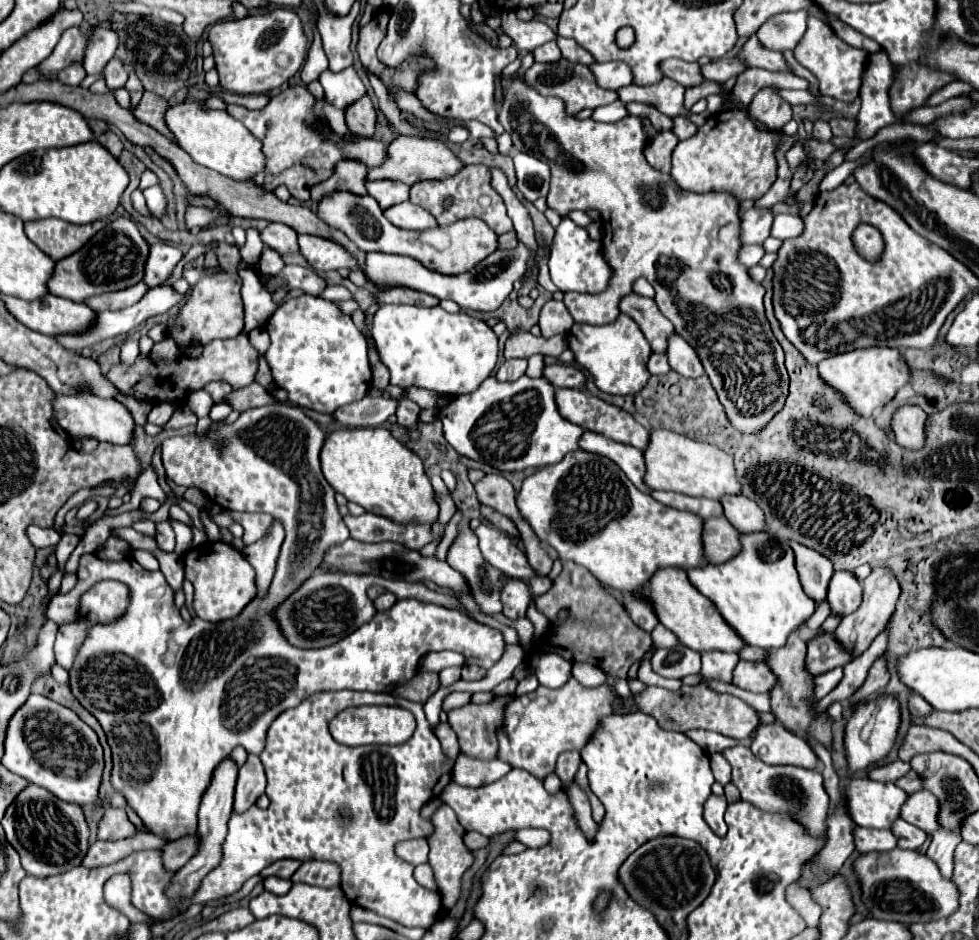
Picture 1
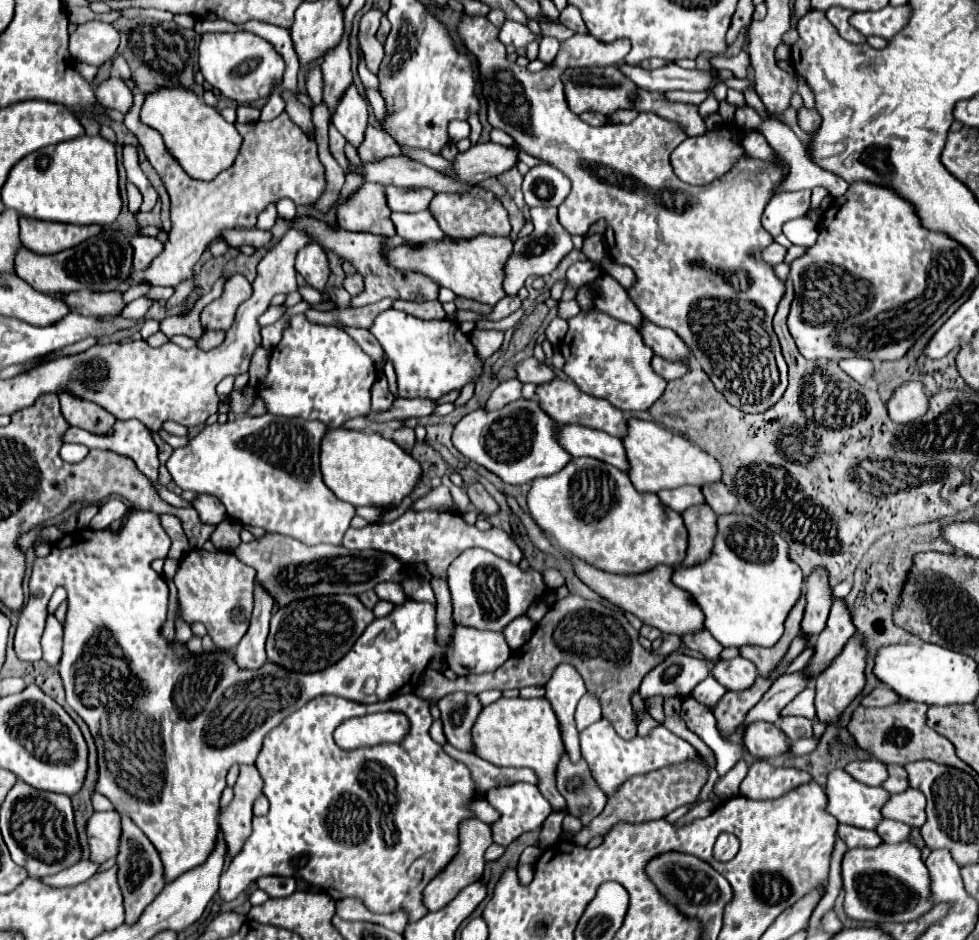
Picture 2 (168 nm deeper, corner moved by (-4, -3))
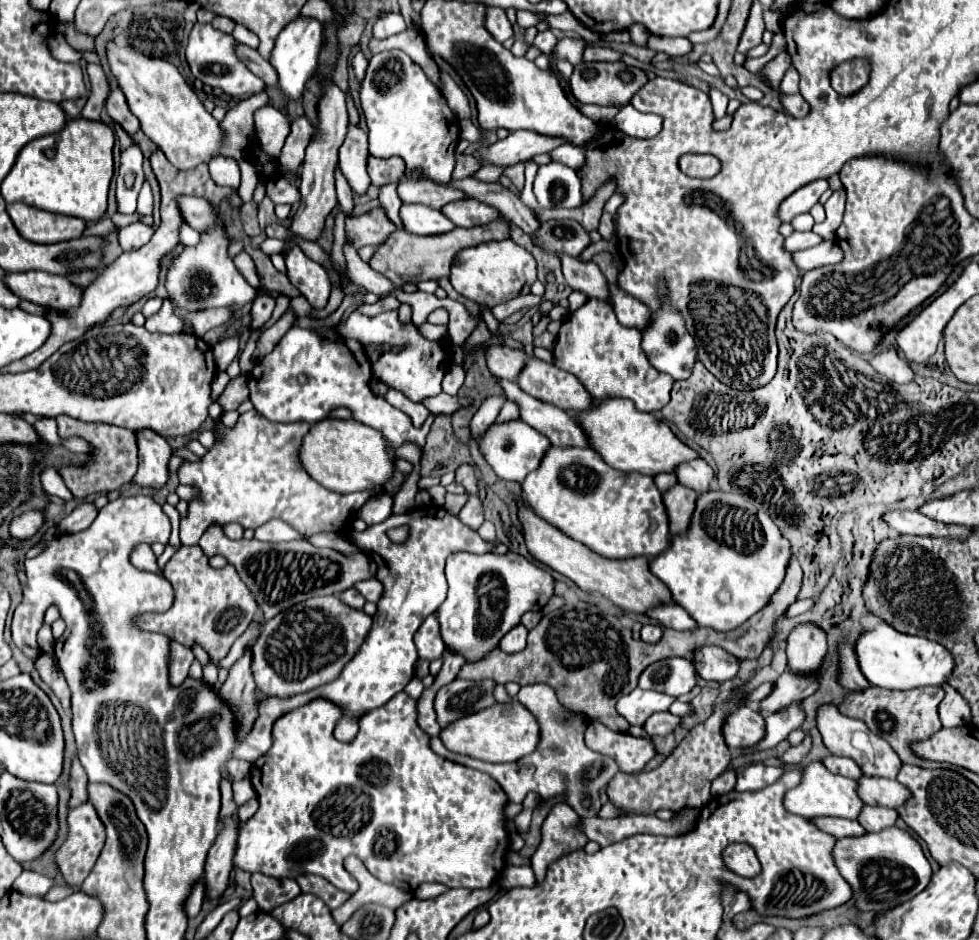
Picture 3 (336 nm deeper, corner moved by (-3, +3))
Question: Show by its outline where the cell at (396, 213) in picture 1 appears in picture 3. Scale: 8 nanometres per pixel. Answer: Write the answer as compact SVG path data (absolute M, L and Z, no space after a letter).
M403 205L401 221L405 231L415 235L441 235L455 229L455 225L441 211L427 205Z

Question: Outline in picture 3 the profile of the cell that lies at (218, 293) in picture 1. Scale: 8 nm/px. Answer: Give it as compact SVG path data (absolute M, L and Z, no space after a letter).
M241 251L241 253L235 257L235 265L237 265L237 269L243 273L243 277L245 277L251 285L255 285L255 289L259 289L259 277L257 277L257 273L255 273L255 263L253 263L253 259L251 259L245 251Z

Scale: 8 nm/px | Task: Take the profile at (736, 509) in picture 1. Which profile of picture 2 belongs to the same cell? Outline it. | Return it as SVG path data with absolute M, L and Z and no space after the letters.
M712 483L712 487L702 487L706 503L714 509L716 515L728 515L736 513L738 509L738 499L728 491L724 483Z

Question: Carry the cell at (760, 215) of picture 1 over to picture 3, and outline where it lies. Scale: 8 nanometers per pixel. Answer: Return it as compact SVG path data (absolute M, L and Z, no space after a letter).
M819 179L805 185L803 189L797 189L781 203L779 207L781 221L791 221L795 215L809 213L809 209L819 201L819 197L823 195L823 191L827 191L827 187L829 187L829 179Z

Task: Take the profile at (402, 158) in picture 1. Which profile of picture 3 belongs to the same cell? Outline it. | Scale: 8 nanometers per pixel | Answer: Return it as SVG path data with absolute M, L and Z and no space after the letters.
M513 131L509 133L507 139L497 141L491 147L483 147L481 151L475 153L475 157L479 161L483 161L485 165L515 165L515 163L523 163L529 161L535 155L541 153L549 153L555 147L567 143L561 137L547 137L547 135L539 135L535 131Z

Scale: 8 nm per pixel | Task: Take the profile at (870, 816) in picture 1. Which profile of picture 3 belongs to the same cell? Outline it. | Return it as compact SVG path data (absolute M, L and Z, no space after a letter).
M811 761L801 771L801 783L785 793L783 805L789 813L801 815L805 819L815 819L815 817L823 817L823 815L857 819L863 801L859 801L859 797L855 793L853 779L835 777L833 773L827 773L827 769L823 769L823 765L819 765L819 761Z

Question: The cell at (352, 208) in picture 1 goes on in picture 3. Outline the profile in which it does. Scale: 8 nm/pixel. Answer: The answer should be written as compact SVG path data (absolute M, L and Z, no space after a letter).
M511 239L491 241L463 249L463 253L459 253L459 257L455 257L455 263L451 265L449 279L457 293L475 303L485 303L491 309L493 305L521 295L529 285L533 285L537 281L537 263L529 251L525 251Z

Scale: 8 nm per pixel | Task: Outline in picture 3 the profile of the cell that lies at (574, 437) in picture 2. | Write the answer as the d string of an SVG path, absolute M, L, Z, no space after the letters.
M497 379L497 383L503 389L503 395L507 397L507 401L517 403L519 419L531 425L541 435L545 435L551 441L551 445L589 447L587 439L583 437L583 431L575 425L575 417L571 417L567 411L527 395L525 391L519 389L515 381Z

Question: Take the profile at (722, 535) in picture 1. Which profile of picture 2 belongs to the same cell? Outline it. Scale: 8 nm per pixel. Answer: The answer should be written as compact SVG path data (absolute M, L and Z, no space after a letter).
M708 505L692 507L692 511L686 509L682 517L688 529L688 555L680 565L692 567L706 561L712 555L714 539L718 535L718 525L716 525L718 517Z

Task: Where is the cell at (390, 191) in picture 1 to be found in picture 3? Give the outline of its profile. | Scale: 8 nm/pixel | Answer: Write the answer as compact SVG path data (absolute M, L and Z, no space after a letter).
M399 181L397 193L403 203L421 203L429 205L433 209L441 209L451 201L461 201L469 199L467 193L447 187L447 185L435 185L431 181Z

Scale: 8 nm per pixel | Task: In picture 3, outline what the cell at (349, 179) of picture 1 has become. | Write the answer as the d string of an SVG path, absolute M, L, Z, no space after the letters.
M381 207L359 217L347 217L345 225L347 241L353 245L355 251L359 251L365 245L381 245L395 231L395 225L387 219Z

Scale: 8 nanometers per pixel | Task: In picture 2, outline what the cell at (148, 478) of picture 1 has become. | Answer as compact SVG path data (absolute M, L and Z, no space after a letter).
M118 419L106 435L96 435L96 433L90 433L90 431L86 431L86 429L80 429L80 427L70 427L70 429L64 433L64 443L80 443L80 445L86 445L86 447L90 447L90 449L108 449L108 451L126 455L126 457L130 457L130 459L138 465L138 469L152 481L158 490L158 494L164 501L178 508L192 507L191 502L185 501L158 483L158 447L156 447L156 443L152 441L150 431L148 431L148 429L144 427L144 423L140 423L138 419L124 419L124 421Z

